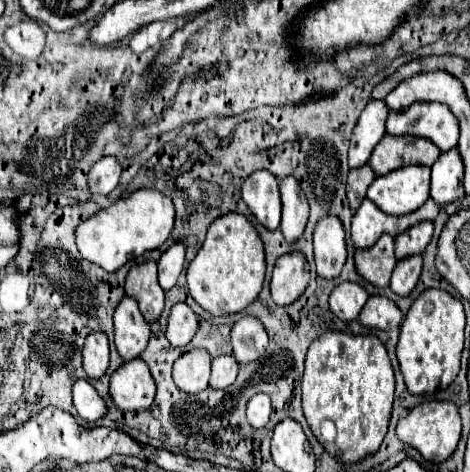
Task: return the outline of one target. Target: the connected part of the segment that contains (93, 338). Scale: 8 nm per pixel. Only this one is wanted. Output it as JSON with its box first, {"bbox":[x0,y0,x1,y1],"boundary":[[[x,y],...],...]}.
{"bbox":[83,331,109,379],"boundary":[[[95,331],[87,335],[83,347],[83,369],[89,379],[99,379],[109,367],[109,341],[107,335]]]}

